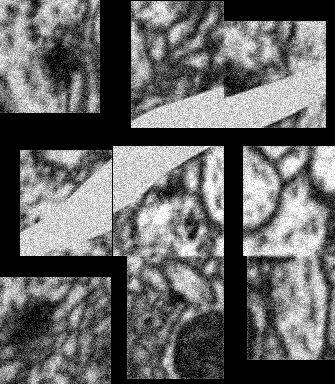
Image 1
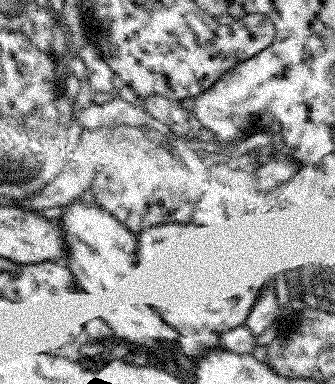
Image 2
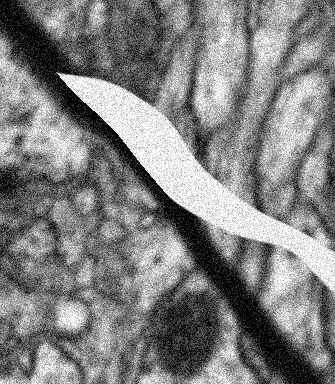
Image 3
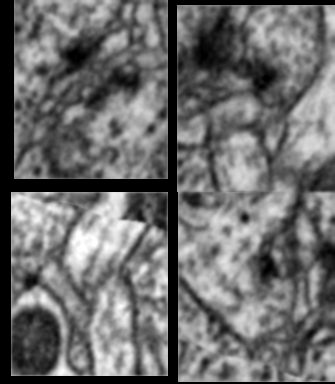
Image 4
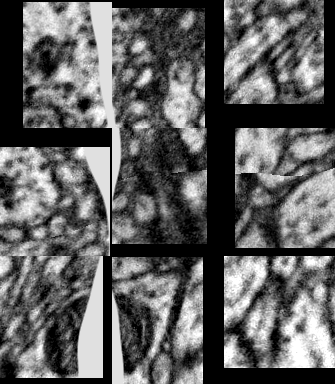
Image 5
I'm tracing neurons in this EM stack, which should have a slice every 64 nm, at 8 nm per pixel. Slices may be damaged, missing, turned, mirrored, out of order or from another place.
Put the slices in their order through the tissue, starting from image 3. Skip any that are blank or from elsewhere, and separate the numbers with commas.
3, 5, 1, 2, 4

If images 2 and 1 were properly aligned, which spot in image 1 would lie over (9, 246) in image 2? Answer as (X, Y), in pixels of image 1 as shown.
(315, 314)

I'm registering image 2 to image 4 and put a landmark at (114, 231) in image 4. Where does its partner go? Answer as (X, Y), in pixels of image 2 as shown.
(96, 263)

